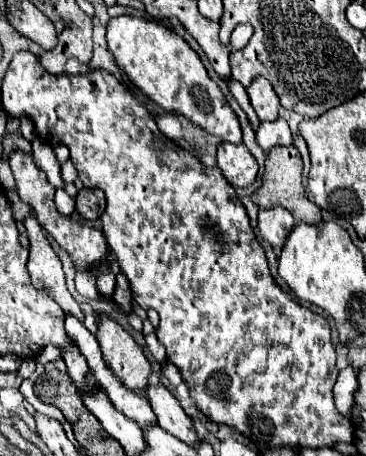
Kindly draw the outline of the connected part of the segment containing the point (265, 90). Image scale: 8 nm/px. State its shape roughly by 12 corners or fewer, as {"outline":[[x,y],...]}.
{"outline":[[268,79],[246,91],[260,121],[280,117],[280,101]]}

